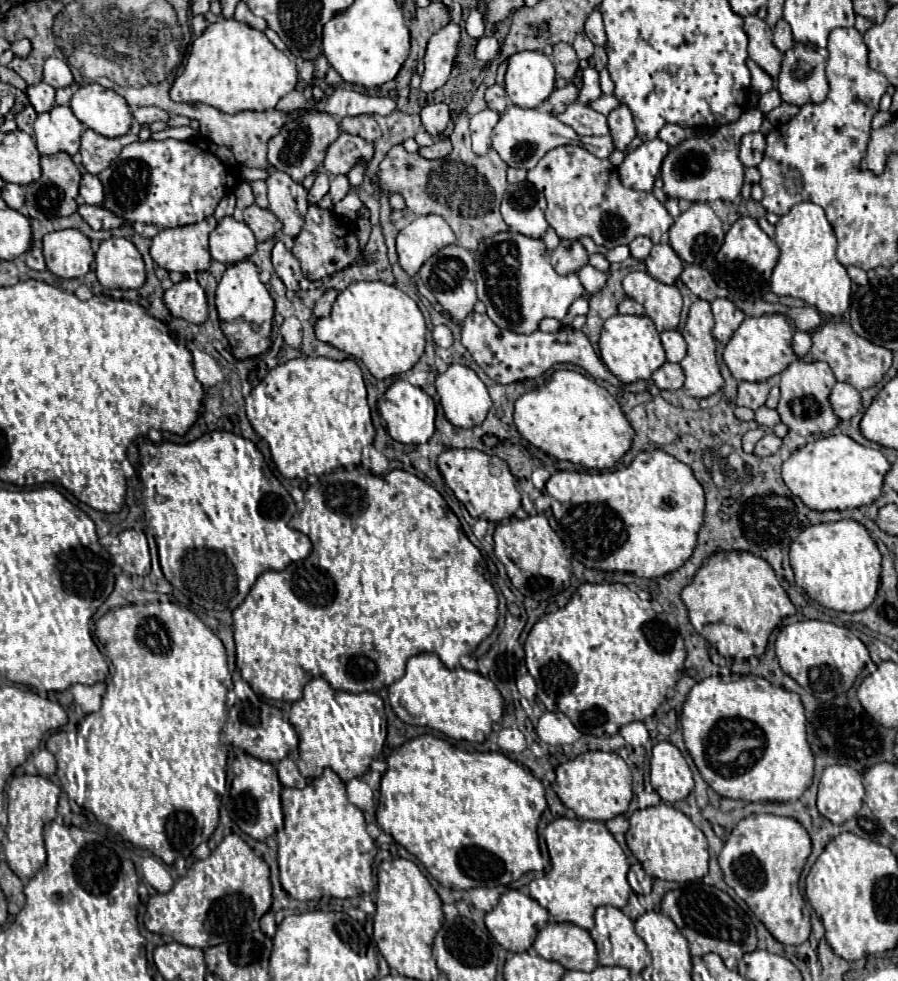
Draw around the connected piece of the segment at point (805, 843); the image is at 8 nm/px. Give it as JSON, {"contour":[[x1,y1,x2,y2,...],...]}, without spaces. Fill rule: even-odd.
{"contour":[[753,813,741,819,719,853,725,883,749,905,767,931,785,945,801,945,811,933,811,925,803,915,803,897,797,889,809,855,811,839,807,829,797,819,769,813]]}

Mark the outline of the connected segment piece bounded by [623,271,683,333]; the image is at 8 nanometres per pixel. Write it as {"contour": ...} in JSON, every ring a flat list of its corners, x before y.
{"contour":[[633,271,623,279,625,295,645,307,647,317,657,325,657,331,677,329,681,313,681,291,677,285,665,285,645,271]]}

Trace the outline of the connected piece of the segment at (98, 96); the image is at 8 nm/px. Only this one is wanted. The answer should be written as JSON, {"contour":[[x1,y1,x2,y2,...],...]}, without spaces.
{"contour":[[101,85,79,87,71,97,71,109,85,127,103,137,121,137,133,123,127,101]]}

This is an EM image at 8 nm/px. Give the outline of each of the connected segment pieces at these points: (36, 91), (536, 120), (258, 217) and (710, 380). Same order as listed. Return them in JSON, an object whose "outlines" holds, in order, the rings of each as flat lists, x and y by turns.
{"outlines":[[[43,81,37,85,29,85,25,93,27,93,27,97,37,113,49,111,55,105,55,89]],[[511,105,501,117,499,123,493,129,493,149,499,153,499,157,509,167,521,167,531,169,543,155,555,147,561,145,581,145,587,151,591,151,597,157,609,157,615,151,611,135,605,137,579,137,571,127,561,123,553,113,541,113,537,109,523,109,517,105]],[[251,205,251,207,243,209,243,221,255,233,255,239,259,243,275,237,281,231,279,219,269,209,261,209,257,205]],[[699,299,689,309,689,319,687,319,685,329,683,329,683,337,687,341,687,355,679,363,683,367,683,373,685,373,683,391,685,391,685,395,695,397,695,399,709,397,723,387,723,377,719,373,719,365,717,365,717,357,715,357,715,339,711,335,711,329,713,329,711,307,707,301]]]}

